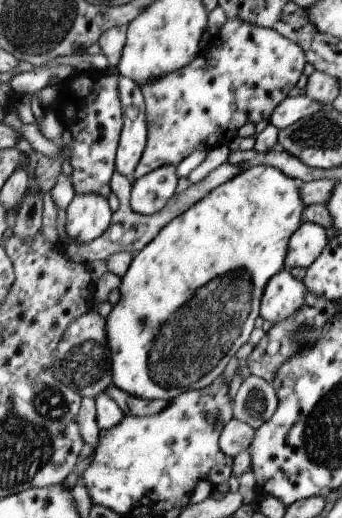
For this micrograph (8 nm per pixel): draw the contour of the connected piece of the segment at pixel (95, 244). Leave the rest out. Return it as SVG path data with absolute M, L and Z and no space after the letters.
M228 161L221 163L218 167L210 171L201 181L190 184L190 186L179 195L173 195L162 206L160 211L155 214L145 216L142 214L134 213L129 208L129 201L127 199L127 187L128 180L120 175L117 171L113 171L110 175L109 188L113 195L118 199L118 208L111 215L110 223L104 233L100 234L100 237L93 239L87 244L77 244L76 242L70 242L69 244L61 244L58 249L63 251L63 256L72 263L84 264L91 259L105 259L111 253L118 253L119 251L128 251L135 253L140 251L155 235L166 225L172 218L184 213L191 205L194 205L199 199L202 199L211 189L222 185L225 181L228 181L231 177L234 177L240 169L233 166Z

